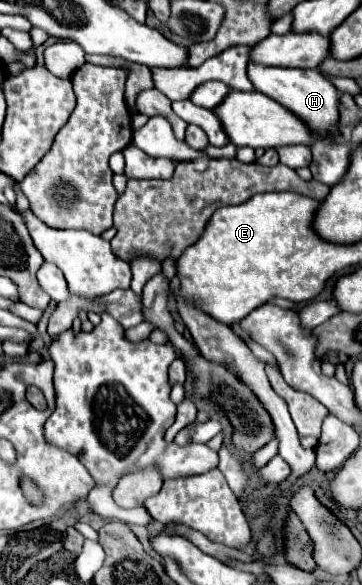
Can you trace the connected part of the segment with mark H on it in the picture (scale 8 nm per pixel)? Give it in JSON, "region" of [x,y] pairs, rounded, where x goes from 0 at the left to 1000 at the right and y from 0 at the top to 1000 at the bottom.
{"region":[[[688,108],[682,125],[704,156],[721,156],[727,162],[749,166],[754,173],[771,173],[787,186],[815,193],[848,214],[848,221],[859,221],[859,231],[870,238],[898,241],[948,238],[936,224],[936,152],[876,118],[787,118]]]}

